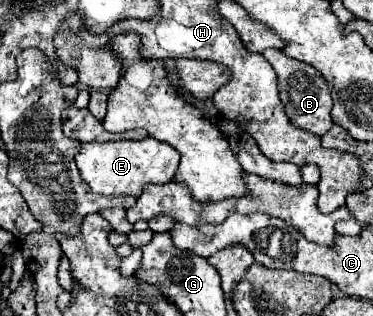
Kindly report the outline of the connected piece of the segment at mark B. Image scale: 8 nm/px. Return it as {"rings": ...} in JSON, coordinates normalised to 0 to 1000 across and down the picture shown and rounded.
{"rings":[[[721,152],[705,165],[705,177],[743,228],[748,297],[753,297],[753,316],[759,316],[759,335],[764,335],[775,380],[786,380],[786,392],[802,405],[818,405],[850,430],[866,430],[893,399],[893,380],[887,380],[893,316],[887,316],[877,253],[834,203],[802,196],[802,190],[775,190],[769,177],[759,177],[753,158]]]}

